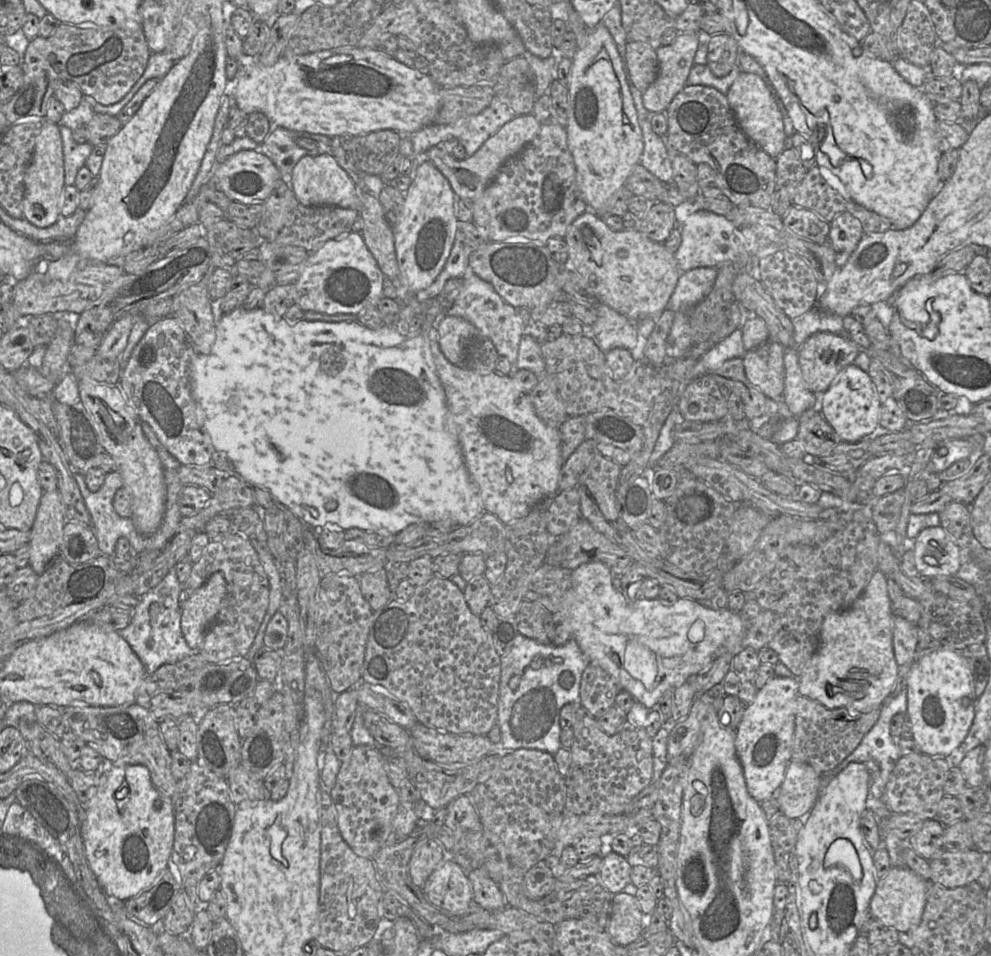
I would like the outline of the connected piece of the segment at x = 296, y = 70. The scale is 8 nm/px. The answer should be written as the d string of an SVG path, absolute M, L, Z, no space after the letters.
M344 46L322 50L292 58L282 56L272 66L262 65L258 57L242 54L237 58L238 69L233 79L228 79L225 95L232 98L247 115L263 113L273 126L294 132L359 136L390 129L408 135L434 123L441 108L441 87L429 74L408 67L378 48Z

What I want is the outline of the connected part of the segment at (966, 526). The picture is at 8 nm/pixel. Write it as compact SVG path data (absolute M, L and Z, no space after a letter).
M951 501L939 513L942 527L960 548L965 549L971 542L972 527L969 506Z

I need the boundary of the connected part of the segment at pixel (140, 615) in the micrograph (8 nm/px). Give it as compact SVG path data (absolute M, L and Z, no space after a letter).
M173 567L155 587L139 598L130 623L123 630L117 631L138 656L147 674L153 673L164 664L175 663L195 652L187 644L181 630L179 601L181 592L182 583L178 580Z

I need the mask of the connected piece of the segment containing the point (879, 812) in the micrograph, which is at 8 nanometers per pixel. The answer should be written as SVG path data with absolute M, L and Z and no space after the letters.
M907 690L901 692L894 697L887 705L881 706L879 718L871 730L863 737L857 748L847 756L836 768L822 775L822 779L831 779L841 772L849 763L864 763L869 772L869 794L866 800L866 808L872 810L879 820L883 820L890 814L883 802L883 793L891 771L901 758L901 752L890 733L890 720L898 713L906 713L907 711Z

